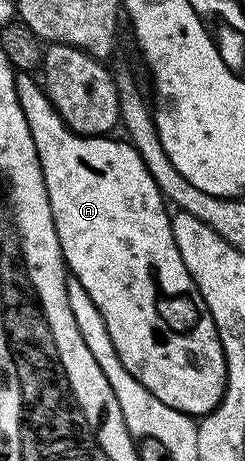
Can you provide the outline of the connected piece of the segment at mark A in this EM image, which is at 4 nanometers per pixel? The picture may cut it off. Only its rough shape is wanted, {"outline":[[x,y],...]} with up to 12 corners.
{"outline":[[17,97],[66,269],[159,402],[228,377],[171,212],[132,144]]}

